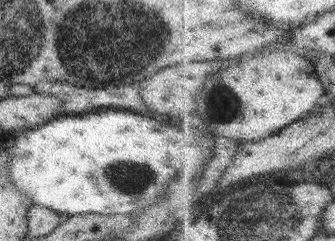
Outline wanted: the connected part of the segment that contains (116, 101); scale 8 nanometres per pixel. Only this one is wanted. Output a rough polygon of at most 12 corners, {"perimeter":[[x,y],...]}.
{"perimeter":[[39,81],[36,94],[59,99],[59,111],[78,115],[102,107],[148,113],[136,87],[87,88]]}

